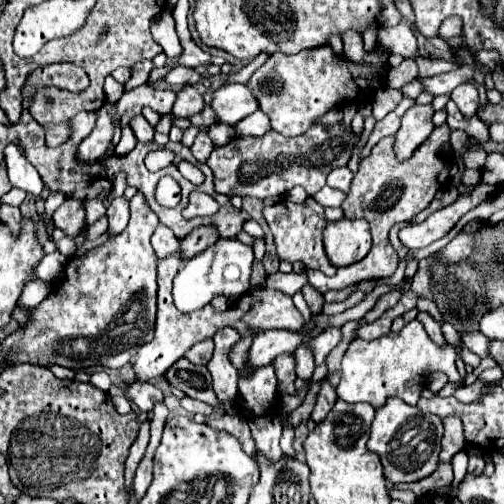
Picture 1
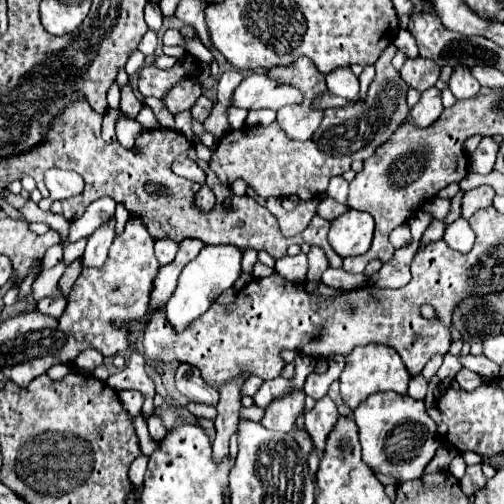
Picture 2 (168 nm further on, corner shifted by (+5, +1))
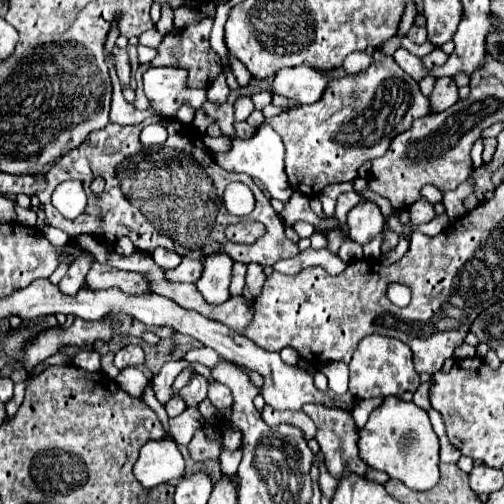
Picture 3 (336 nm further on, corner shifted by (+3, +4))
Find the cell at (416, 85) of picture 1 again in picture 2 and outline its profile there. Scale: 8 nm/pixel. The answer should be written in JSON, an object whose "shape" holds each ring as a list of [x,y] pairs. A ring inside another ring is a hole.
{"shape":[[[418,56],[414,60],[406,60],[400,70],[402,80],[410,88],[416,88],[418,92],[424,92],[430,86],[434,86],[438,80],[438,74],[440,74],[440,68],[432,60],[426,60],[422,56]]]}

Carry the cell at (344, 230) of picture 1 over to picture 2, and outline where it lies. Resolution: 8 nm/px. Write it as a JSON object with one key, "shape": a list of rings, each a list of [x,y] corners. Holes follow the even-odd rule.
{"shape":[[[348,210],[330,222],[328,242],[342,258],[360,256],[370,248],[374,220],[366,212]]]}

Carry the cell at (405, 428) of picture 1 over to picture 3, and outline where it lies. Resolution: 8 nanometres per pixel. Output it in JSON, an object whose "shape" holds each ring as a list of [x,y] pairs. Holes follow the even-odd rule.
{"shape":[[[386,397],[384,403],[370,413],[366,427],[360,431],[360,459],[378,471],[388,473],[392,479],[402,481],[414,491],[428,491],[436,487],[440,479],[440,441],[432,429],[428,413],[412,401],[400,401],[398,397]]]}

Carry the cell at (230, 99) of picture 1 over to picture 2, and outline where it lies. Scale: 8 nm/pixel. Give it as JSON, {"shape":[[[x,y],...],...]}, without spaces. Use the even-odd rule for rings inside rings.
{"shape":[[[252,72],[234,90],[230,102],[234,108],[244,108],[244,110],[258,110],[258,108],[278,110],[284,104],[292,104],[300,100],[302,94],[296,88],[274,82],[262,72]]]}

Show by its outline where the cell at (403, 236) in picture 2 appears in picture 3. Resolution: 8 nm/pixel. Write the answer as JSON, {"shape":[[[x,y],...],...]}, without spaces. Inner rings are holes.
{"shape":[[[382,235],[374,237],[370,243],[364,245],[364,257],[366,259],[380,259],[380,245],[382,245]]]}

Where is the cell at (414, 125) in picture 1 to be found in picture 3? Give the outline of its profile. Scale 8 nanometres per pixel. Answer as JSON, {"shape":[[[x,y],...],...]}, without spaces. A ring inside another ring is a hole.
{"shape":[[[440,77],[430,95],[432,111],[440,113],[440,111],[452,107],[456,101],[458,101],[458,87],[454,83],[454,77]]]}

